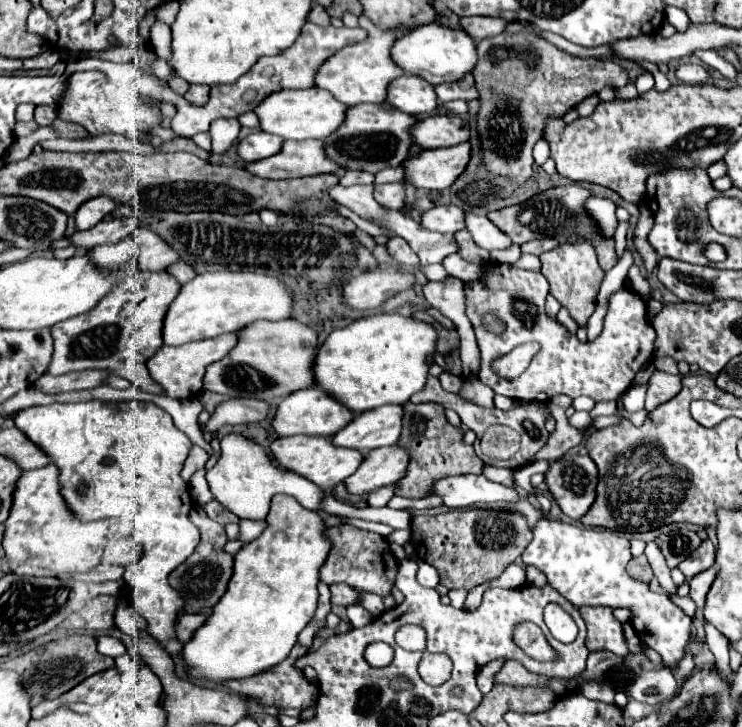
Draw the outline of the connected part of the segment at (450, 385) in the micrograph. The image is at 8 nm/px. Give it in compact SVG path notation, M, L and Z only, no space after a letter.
M444 372L444 374L440 376L440 382L442 382L442 388L446 388L448 392L460 394L460 390L462 390L462 380L460 380L458 376L448 374L448 372Z

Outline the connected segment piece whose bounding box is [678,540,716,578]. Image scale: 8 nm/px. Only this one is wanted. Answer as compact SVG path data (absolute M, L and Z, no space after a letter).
M704 540L698 550L694 550L684 562L678 564L678 568L686 578L694 578L696 574L708 570L714 564L714 556L716 556L714 544L710 540Z

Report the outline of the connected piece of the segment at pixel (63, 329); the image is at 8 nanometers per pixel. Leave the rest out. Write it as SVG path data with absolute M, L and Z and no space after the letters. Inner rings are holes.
M142 270L136 276L126 278L122 284L114 286L114 290L106 298L102 298L102 302L94 310L90 310L90 314L80 314L78 318L58 322L50 328L52 338L54 338L54 354L52 354L52 362L48 364L46 372L52 376L58 376L58 374L66 374L66 372L74 372L74 370L90 370L90 368L114 370L116 376L128 378L140 390L158 394L158 396L166 396L162 386L150 378L146 360L162 346L164 316L166 316L166 310L170 308L170 304L174 302L174 298L178 296L180 288L182 288L182 284L168 272L144 272Z

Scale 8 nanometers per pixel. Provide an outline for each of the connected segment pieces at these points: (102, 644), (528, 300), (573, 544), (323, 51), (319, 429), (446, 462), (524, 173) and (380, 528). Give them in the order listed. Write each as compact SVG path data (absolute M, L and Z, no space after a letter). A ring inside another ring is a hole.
M100 636L100 638L98 638L98 650L100 650L104 656L116 658L116 656L122 656L122 654L126 652L126 646L124 646L118 638Z
M500 264L500 274L488 274L482 280L468 282L466 292L466 314L474 326L476 340L482 352L480 382L486 382L496 394L514 400L538 400L546 402L552 396L566 394L570 398L588 396L596 402L618 400L634 382L634 376L654 360L654 328L646 320L646 302L632 290L618 290L610 296L610 308L604 318L602 334L592 342L580 342L560 322L546 316L544 302L548 294L548 282L542 272L528 272ZM494 314L504 320L506 328L494 334L484 328L482 316ZM524 342L540 342L542 350L532 364L514 380L500 378L492 370L492 362L502 358ZM546 394L546 396L538 396Z
M542 518L532 530L534 538L524 550L524 564L540 568L548 582L574 606L620 606L632 608L632 626L640 640L656 650L664 664L672 668L682 658L682 646L690 640L692 620L672 604L666 594L648 590L648 584L632 580L626 572L626 564L632 558L630 540L617 530L580 528L572 522L558 522Z
M306 22L306 26L302 28L300 38L286 48L282 54L276 56L262 56L242 78L238 78L234 84L220 84L220 86L212 86L210 92L210 100L202 106L194 106L190 102L184 100L184 96L176 94L172 88L162 88L158 84L158 78L154 76L146 76L146 74L136 74L134 86L142 88L142 92L146 96L156 96L162 98L164 102L172 102L176 106L176 116L172 118L172 130L178 136L184 138L192 138L194 134L200 132L208 132L210 122L214 122L216 118L238 118L244 112L252 112L268 94L278 92L278 90L286 90L286 88L312 88L314 86L314 76L318 72L318 68L340 48L348 46L348 44L356 44L360 40L366 38L366 32L362 28L322 28L316 26L312 22Z
M320 388L310 390L298 390L290 396L286 396L274 416L274 430L280 436L294 436L294 434L310 434L310 436L334 436L338 430L342 430L350 420L354 418L354 412L348 410L344 404L334 400L330 394L326 394Z
M412 404L404 406L406 418L402 426L402 438L398 440L400 446L410 450L410 466L406 478L398 482L396 494L406 498L422 498L428 494L430 486L436 480L454 474L482 474L484 462L474 454L472 446L464 444L464 430L452 426L444 416L444 406L440 404Z
M502 32L492 38L478 42L478 64L472 70L478 92L480 92L480 114L478 114L478 136L484 148L484 164L492 174L502 174L514 182L526 182L532 174L532 146L540 140L542 130L550 118L562 118L570 108L580 104L586 96L598 94L602 88L622 88L630 82L628 72L614 60L608 58L578 58L572 56L548 40L530 32L512 34Z
M339 516L339 517L342 518L343 523L352 524L357 528L362 528L371 532L378 533L384 537L388 536L393 531L393 528L382 523L365 521L365 520L356 519L356 518L346 518L342 516Z

